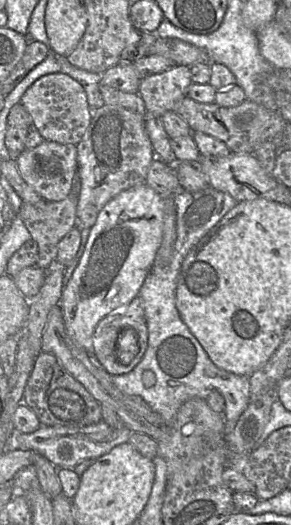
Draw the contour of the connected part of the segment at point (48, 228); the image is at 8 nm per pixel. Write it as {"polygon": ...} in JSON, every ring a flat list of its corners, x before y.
{"polygon":[[78,171,73,180,72,188,69,195,61,201,48,201,42,198,41,201,30,204,23,202,19,216,28,229,31,237,38,245,38,260,36,266,47,270,50,264,56,260,58,244,61,239,75,226,79,226,76,216,76,208,79,199,81,183]]}

